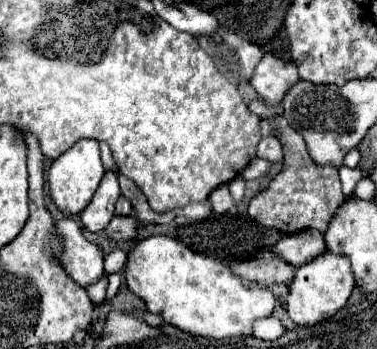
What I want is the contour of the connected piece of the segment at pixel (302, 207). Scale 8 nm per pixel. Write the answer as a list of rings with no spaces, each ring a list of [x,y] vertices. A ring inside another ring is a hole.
[[[278,115],[280,133],[276,135],[284,149],[282,171],[270,181],[270,185],[256,193],[248,205],[248,215],[264,227],[274,227],[282,233],[296,233],[302,229],[318,229],[320,233],[326,231],[328,221],[336,207],[344,201],[338,169],[332,165],[318,165],[312,161],[306,143],[300,133],[296,133],[282,115]]]

